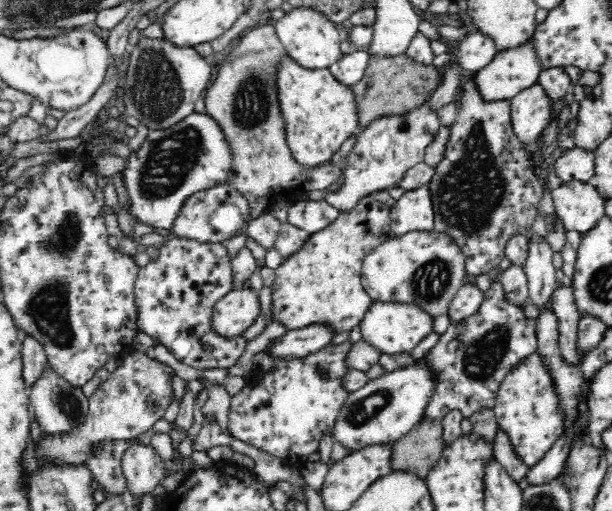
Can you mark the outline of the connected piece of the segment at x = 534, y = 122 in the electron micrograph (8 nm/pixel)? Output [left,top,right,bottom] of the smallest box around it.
[510,83,553,144]

